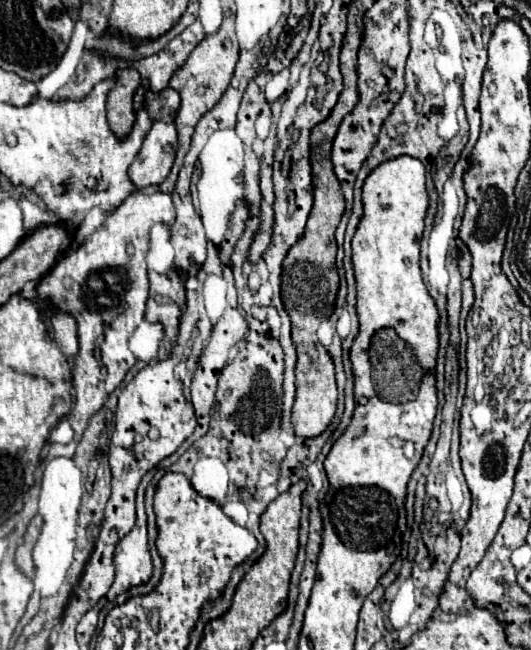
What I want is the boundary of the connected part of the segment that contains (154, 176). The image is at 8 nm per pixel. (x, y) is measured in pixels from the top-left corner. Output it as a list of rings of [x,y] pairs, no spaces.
[[[156,120],[152,124],[152,130],[148,132],[148,136],[144,138],[142,142],[142,148],[138,152],[138,156],[134,158],[134,162],[130,164],[128,168],[128,176],[132,180],[132,184],[136,188],[150,188],[150,186],[158,186],[166,180],[166,176],[170,174],[170,168],[172,168],[172,162],[174,162],[174,156],[172,154],[166,154],[164,152],[164,146],[170,144],[172,148],[176,148],[176,128],[172,122],[162,122],[162,120]]]

